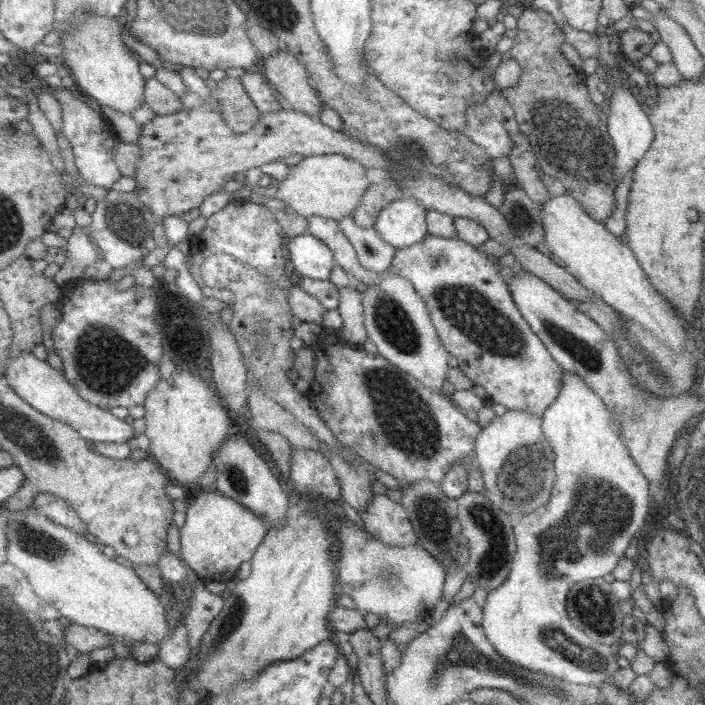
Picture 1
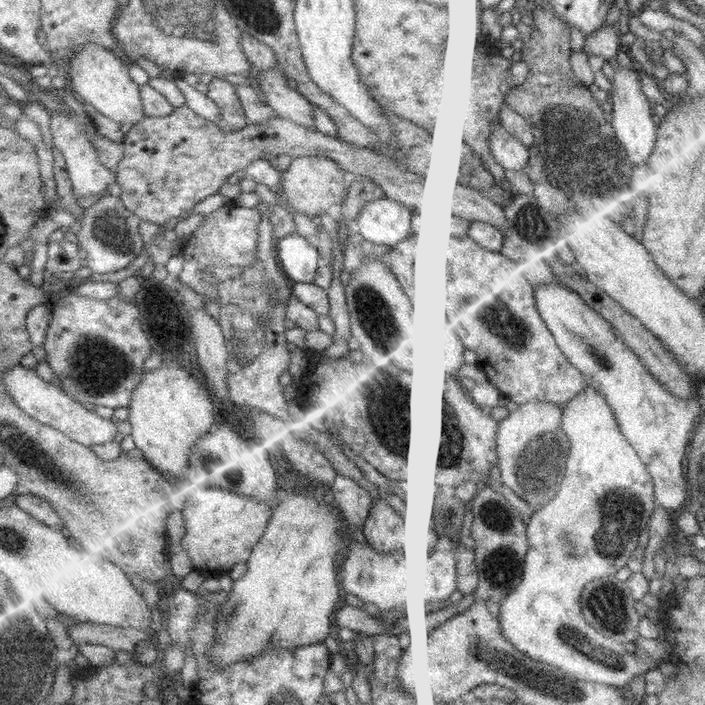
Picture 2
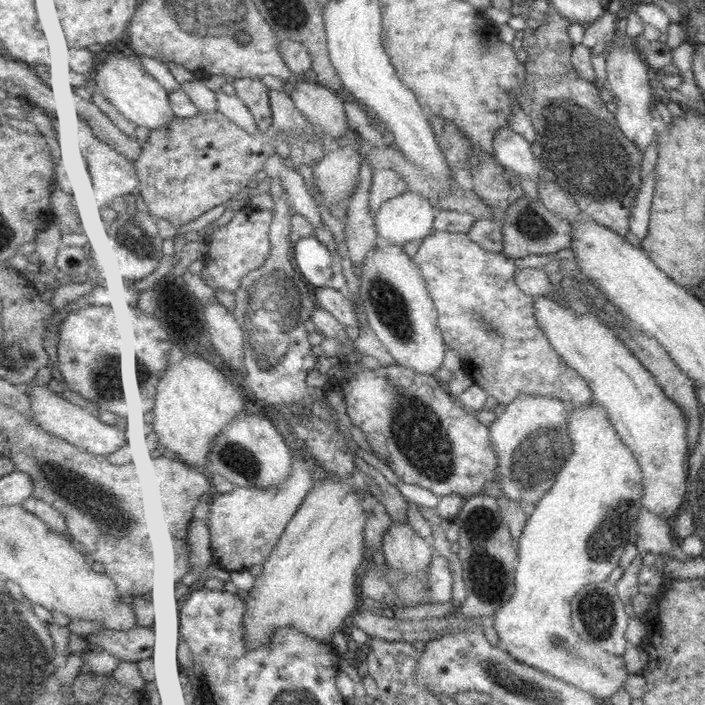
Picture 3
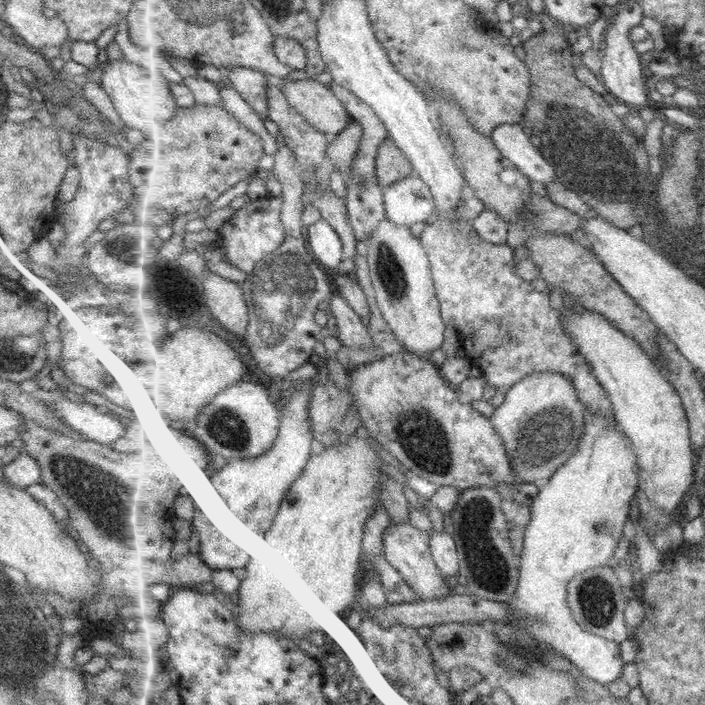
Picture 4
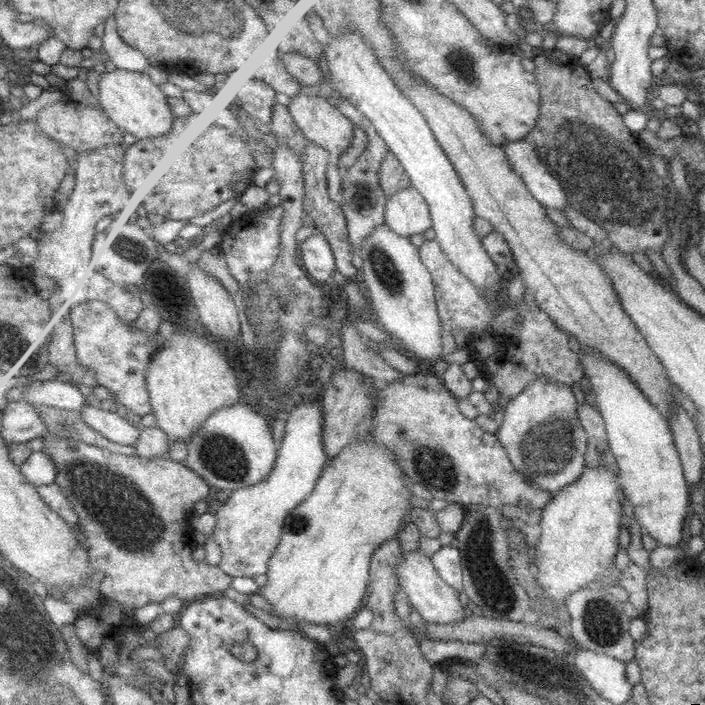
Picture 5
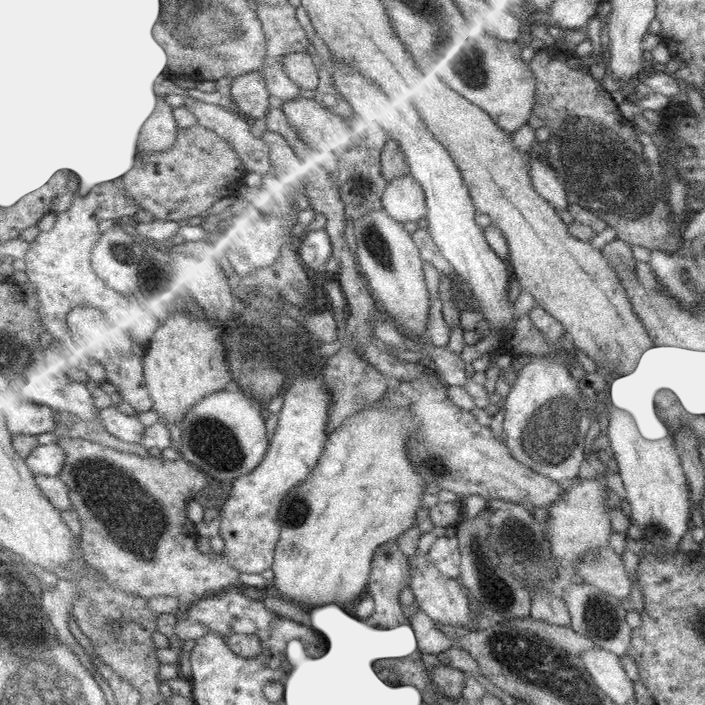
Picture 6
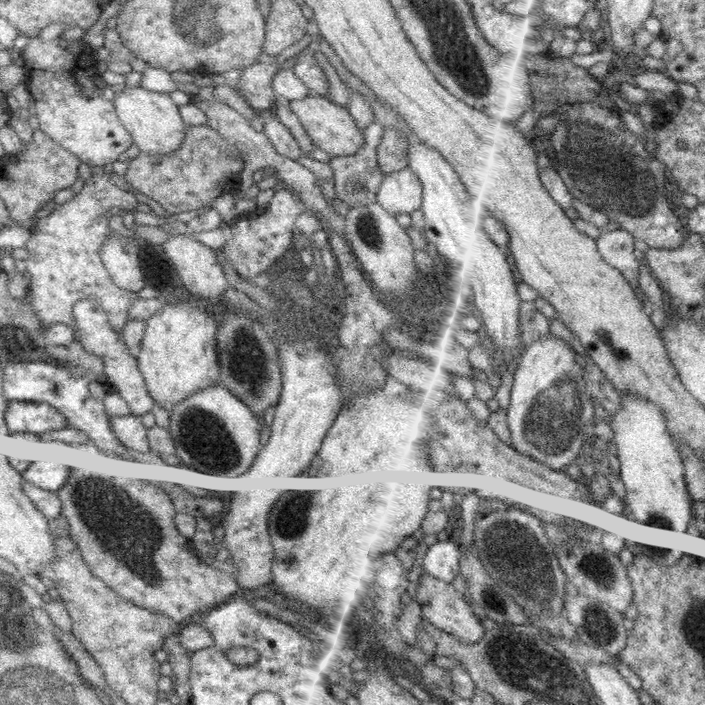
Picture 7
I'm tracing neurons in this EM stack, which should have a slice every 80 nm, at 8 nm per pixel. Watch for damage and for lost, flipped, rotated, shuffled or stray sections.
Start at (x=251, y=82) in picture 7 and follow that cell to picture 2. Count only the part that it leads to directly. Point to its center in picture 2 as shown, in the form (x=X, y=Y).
(x=234, y=119)

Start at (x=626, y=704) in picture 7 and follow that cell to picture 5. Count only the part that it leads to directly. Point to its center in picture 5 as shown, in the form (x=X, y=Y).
(x=607, y=676)

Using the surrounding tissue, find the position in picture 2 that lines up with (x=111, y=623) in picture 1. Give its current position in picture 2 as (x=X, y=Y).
(x=103, y=620)

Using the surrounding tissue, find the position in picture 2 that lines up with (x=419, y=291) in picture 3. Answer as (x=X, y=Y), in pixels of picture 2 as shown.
(x=399, y=288)

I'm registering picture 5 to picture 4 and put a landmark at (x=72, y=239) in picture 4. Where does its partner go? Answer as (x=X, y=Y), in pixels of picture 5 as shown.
(x=76, y=228)

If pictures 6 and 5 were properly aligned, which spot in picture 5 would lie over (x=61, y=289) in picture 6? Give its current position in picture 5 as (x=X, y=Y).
(x=64, y=285)

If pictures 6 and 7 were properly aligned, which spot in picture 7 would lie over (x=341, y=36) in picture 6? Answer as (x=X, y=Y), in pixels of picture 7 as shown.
(x=344, y=32)

